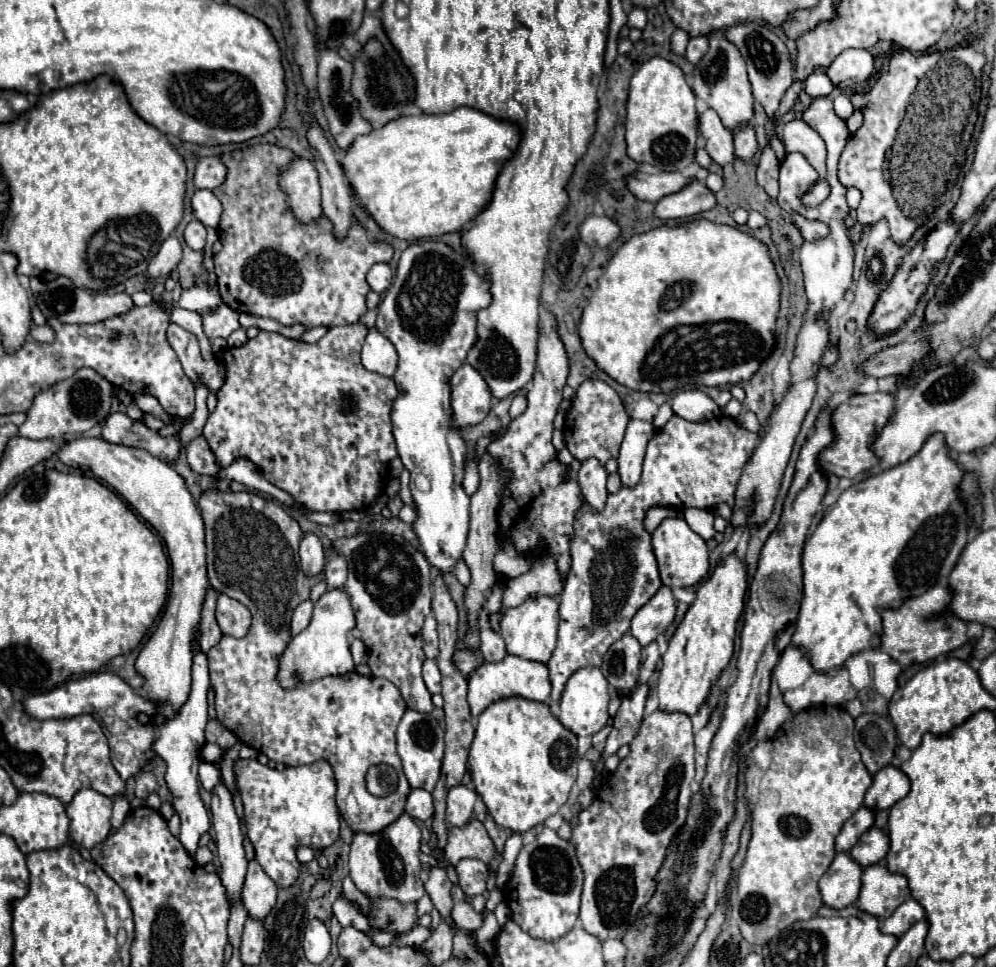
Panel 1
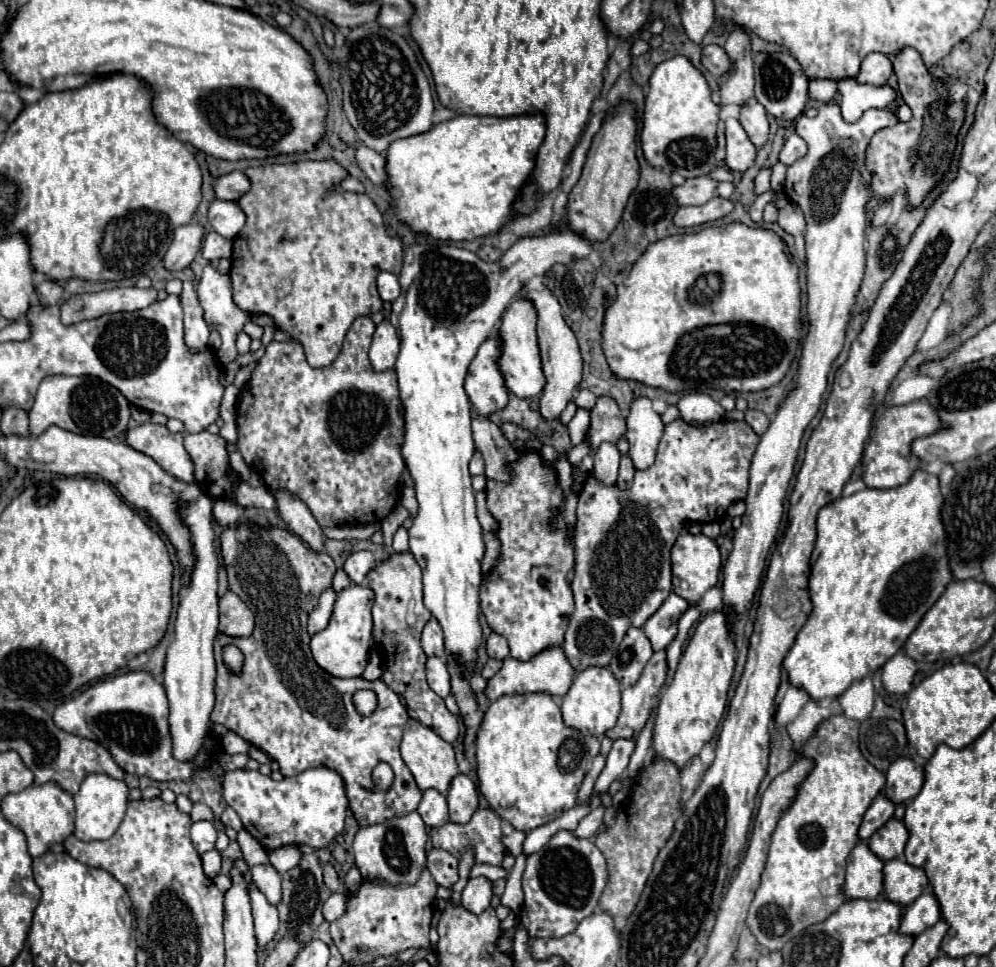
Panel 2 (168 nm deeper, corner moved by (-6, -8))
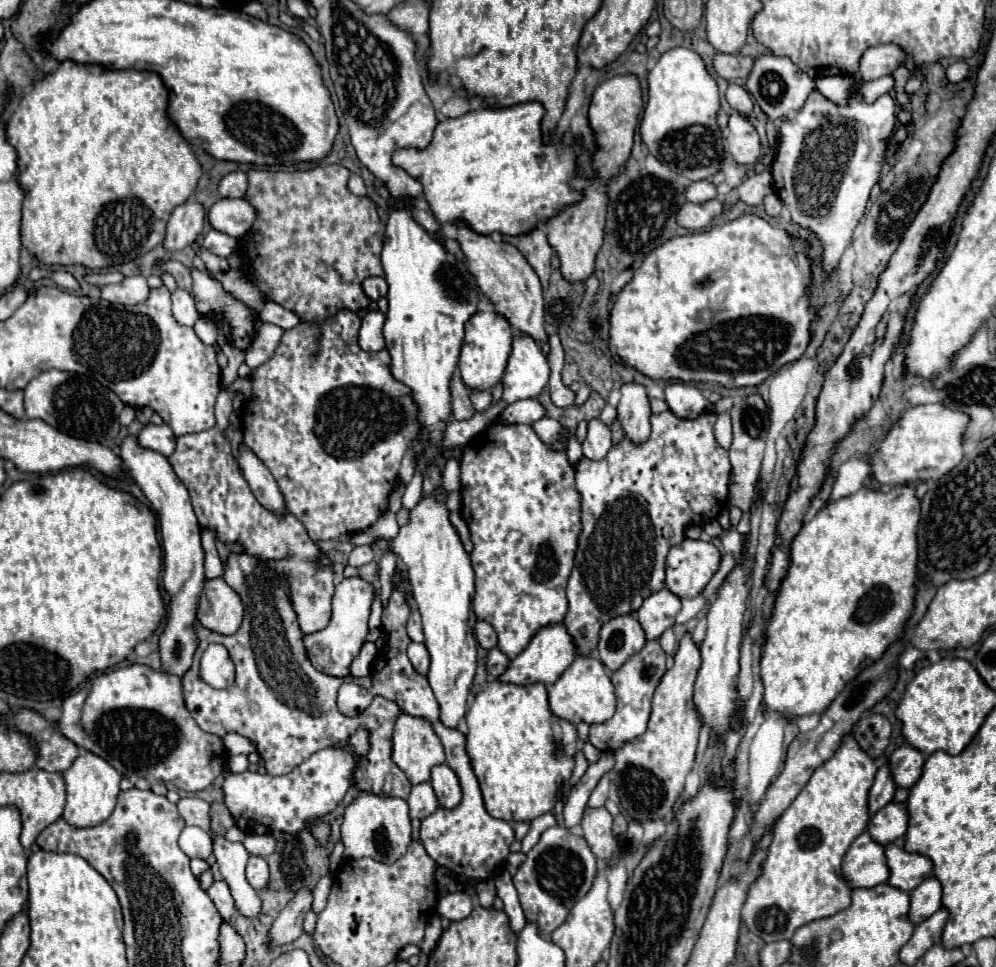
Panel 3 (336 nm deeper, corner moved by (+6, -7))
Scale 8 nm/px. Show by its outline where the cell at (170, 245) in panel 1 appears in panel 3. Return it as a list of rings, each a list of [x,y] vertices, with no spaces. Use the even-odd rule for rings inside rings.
[[[189,200],[181,206],[177,206],[167,222],[167,232],[165,232],[165,250],[169,252],[179,252],[187,246],[191,246],[197,236],[203,232],[205,224],[205,210],[199,202]]]

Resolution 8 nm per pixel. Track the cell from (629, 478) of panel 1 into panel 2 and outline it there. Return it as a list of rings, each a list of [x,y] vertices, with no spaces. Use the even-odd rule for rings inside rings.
[[[635,397],[631,403],[631,409],[629,409],[629,417],[627,417],[627,439],[631,445],[629,453],[635,463],[635,469],[645,469],[645,467],[653,465],[661,435],[663,435],[663,423],[661,423],[661,417],[651,409],[651,399]]]

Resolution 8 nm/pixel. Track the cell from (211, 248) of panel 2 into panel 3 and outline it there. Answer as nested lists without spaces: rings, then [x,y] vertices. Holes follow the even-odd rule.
[[[209,230],[203,238],[203,248],[207,248],[209,252],[217,254],[217,256],[231,256],[239,246],[239,240],[223,234],[223,232],[217,232],[217,230]]]

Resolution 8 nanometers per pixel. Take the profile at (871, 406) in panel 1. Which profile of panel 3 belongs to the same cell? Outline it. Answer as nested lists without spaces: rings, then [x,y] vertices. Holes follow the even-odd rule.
[[[919,404],[907,408],[901,418],[881,440],[879,450],[869,454],[871,474],[879,484],[899,486],[913,484],[917,480],[937,480],[957,466],[963,458],[963,432],[969,416],[963,412],[949,410],[941,404]]]

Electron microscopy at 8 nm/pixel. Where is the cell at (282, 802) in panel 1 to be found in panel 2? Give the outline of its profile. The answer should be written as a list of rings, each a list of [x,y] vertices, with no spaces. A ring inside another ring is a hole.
[[[315,767],[281,781],[249,769],[227,771],[223,775],[223,799],[237,811],[245,829],[269,851],[299,843],[327,847],[343,831],[349,809],[345,783],[329,767]]]

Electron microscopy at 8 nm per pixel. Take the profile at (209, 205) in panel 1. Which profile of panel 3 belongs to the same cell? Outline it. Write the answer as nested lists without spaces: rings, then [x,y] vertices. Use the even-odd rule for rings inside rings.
[[[223,198],[217,200],[209,212],[207,212],[207,220],[209,224],[229,236],[243,236],[253,220],[255,220],[255,210],[249,202],[245,200],[231,200],[231,198]]]

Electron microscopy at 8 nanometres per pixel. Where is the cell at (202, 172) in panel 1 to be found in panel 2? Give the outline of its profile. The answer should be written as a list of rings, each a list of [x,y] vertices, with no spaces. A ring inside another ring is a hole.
[[[233,171],[233,173],[227,173],[223,177],[217,179],[215,183],[215,193],[217,193],[217,199],[223,199],[223,201],[237,201],[241,195],[245,195],[247,191],[251,189],[251,181],[245,173],[241,171]]]

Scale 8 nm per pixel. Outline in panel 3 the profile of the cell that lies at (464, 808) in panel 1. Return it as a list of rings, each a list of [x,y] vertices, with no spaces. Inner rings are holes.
[[[447,764],[435,766],[431,770],[431,784],[433,784],[435,796],[437,796],[441,808],[453,810],[453,808],[459,806],[459,802],[461,802],[461,784],[459,784],[455,772]]]

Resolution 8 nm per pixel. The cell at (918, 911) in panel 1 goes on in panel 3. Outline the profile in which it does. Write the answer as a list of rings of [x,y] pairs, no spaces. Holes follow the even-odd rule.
[[[931,876],[911,892],[911,906],[907,918],[913,924],[919,924],[927,920],[931,914],[935,914],[939,908],[941,908],[941,884]]]

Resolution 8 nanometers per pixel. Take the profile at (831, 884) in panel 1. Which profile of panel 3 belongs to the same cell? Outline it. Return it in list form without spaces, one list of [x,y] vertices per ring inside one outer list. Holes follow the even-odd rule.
[[[863,832],[847,850],[841,866],[841,878],[851,888],[873,888],[887,882],[889,868],[885,862],[885,848]]]

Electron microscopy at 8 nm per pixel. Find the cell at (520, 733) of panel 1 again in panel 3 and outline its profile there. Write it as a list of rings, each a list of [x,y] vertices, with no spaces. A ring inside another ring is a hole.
[[[495,680],[475,696],[465,718],[469,726],[467,754],[473,772],[477,774],[487,812],[493,818],[505,822],[531,822],[541,814],[553,810],[561,786],[569,780],[573,772],[577,730],[567,720],[561,720],[551,714],[545,686],[543,684],[515,686],[515,684],[503,684]]]

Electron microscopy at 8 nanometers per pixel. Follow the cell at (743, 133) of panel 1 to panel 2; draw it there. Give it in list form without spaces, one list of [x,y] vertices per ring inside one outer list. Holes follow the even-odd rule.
[[[751,99],[751,101],[743,103],[739,121],[745,127],[747,135],[753,139],[753,145],[755,147],[763,147],[765,141],[767,141],[767,133],[769,133],[765,107],[757,99]]]

